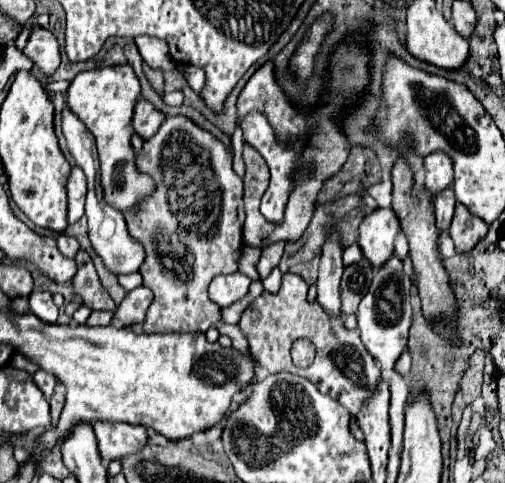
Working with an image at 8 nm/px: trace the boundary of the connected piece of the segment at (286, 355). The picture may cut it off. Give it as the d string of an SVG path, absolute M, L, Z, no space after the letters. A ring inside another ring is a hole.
M286 272L282 276L282 288L278 294L262 292L258 300L254 300L246 310L238 326L246 334L250 342L250 354L256 360L256 364L264 366L270 374L276 372L292 372L298 376L308 378L320 392L332 396L336 402L348 408L350 414L358 414L362 404L376 392L376 386L380 382L380 368L376 368L376 362L372 362L372 356L364 352L364 344L360 344L360 332L346 330L342 320L332 320L320 304L310 304L306 300L308 286L306 282ZM298 338L308 338L316 346L316 358L312 366L308 368L296 368L290 358L290 346Z

